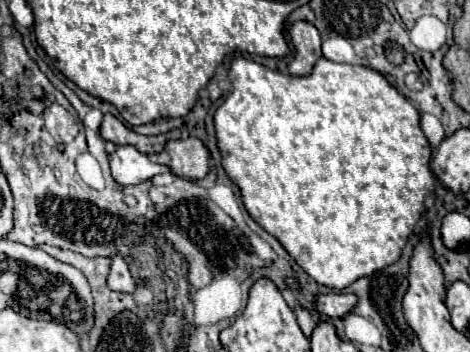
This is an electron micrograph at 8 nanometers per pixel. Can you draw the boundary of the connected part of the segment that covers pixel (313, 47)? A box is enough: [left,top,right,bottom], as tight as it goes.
[289,20,321,76]

